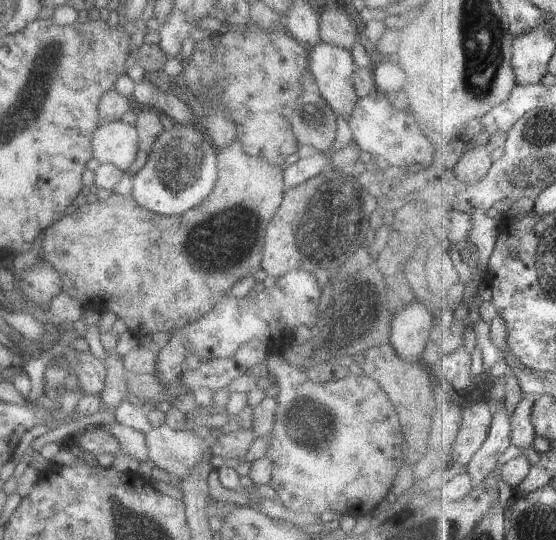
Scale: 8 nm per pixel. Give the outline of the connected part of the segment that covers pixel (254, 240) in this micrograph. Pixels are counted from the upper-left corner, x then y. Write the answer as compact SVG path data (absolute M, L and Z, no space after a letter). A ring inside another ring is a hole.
M233 140L226 148L217 150L215 185L211 192L209 192L209 195L194 208L179 215L165 217L139 207L130 195L111 193L105 200L98 199L96 202L85 203L72 214L68 216L63 215L59 221L51 224L51 227L48 227L40 236L41 248L37 258L41 263L53 268L59 274L61 278L61 292L71 297L71 299L78 301L82 308L91 309L99 314L112 312L117 319L120 319L125 324L127 331L139 336L143 341L147 341L149 336L158 331L171 334L176 329L182 328L189 322L204 316L226 295L235 282L248 275L253 276L258 271L264 242L265 224L275 213L285 192L282 184L282 170L283 167L274 166L260 157L245 155L240 148L239 142Z

